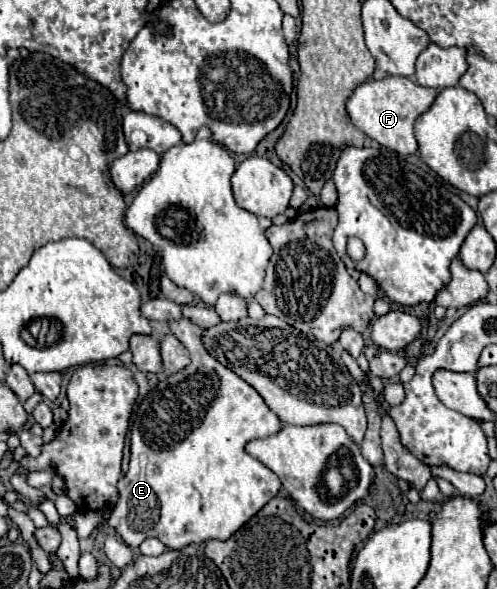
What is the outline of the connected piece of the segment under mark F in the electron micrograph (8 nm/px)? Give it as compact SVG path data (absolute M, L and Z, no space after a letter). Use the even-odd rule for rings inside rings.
M389 75L381 81L369 79L361 83L347 101L347 113L355 127L359 127L367 137L377 141L383 147L399 155L411 155L417 151L417 139L413 135L413 123L417 115L425 113L433 99L437 97L437 89L423 87L409 77L395 77Z

